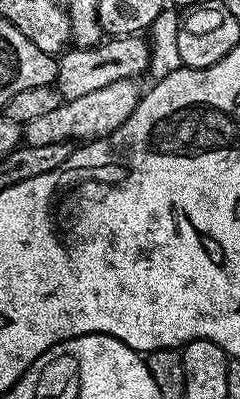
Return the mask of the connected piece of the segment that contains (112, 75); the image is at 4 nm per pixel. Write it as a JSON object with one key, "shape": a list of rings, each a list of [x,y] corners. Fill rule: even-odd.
{"shape":[[[139,34],[107,38],[94,48],[68,47],[58,57],[54,87],[63,100],[72,100],[82,98],[84,94],[93,94],[93,90],[101,90],[113,82],[139,78],[148,71],[150,50],[151,45]]]}

